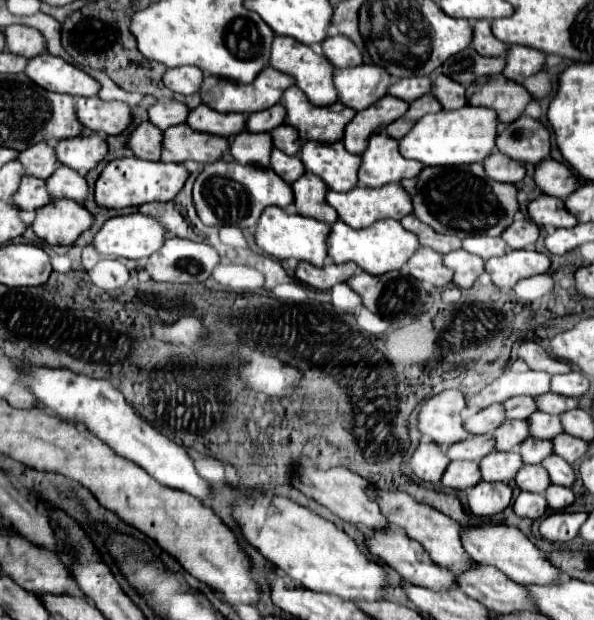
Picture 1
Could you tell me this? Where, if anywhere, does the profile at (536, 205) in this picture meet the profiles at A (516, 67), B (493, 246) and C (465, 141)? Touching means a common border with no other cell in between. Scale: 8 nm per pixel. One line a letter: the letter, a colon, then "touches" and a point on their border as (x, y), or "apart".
A: apart
B: apart
C: apart

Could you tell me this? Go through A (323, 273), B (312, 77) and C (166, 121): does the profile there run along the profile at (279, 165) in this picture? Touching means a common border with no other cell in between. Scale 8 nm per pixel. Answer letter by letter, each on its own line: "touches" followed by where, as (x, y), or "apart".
A: apart
B: apart
C: apart

